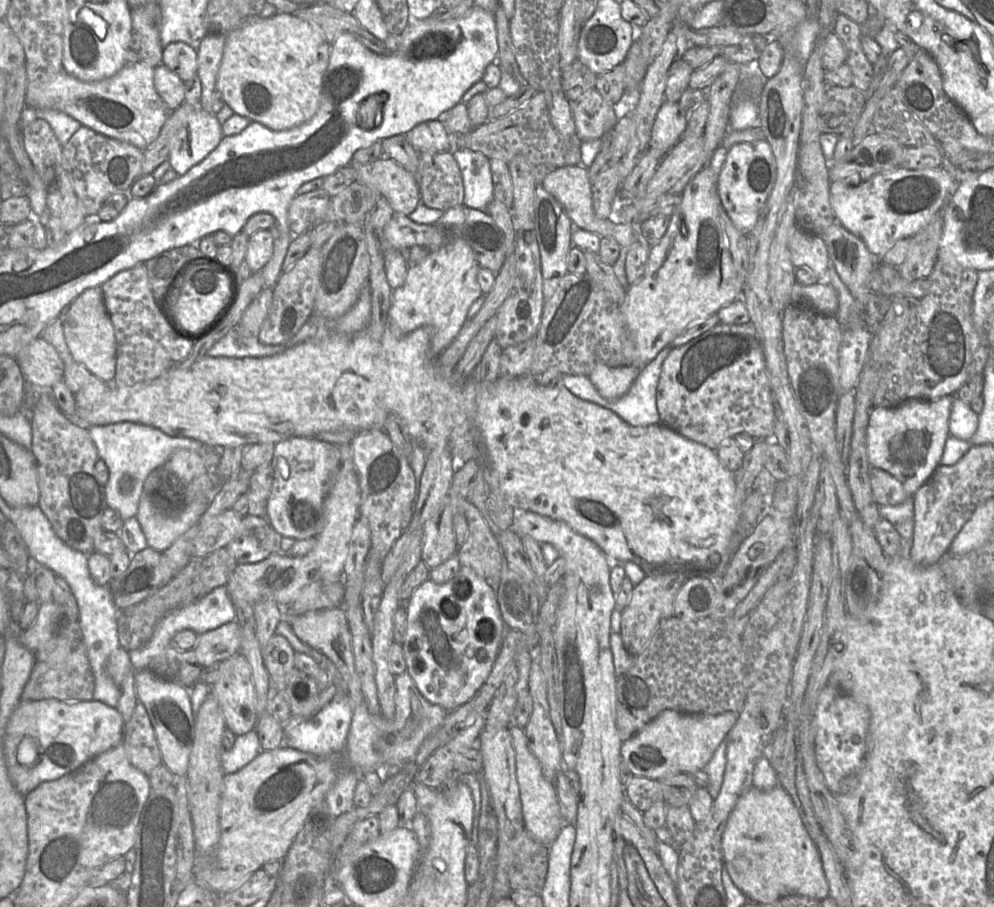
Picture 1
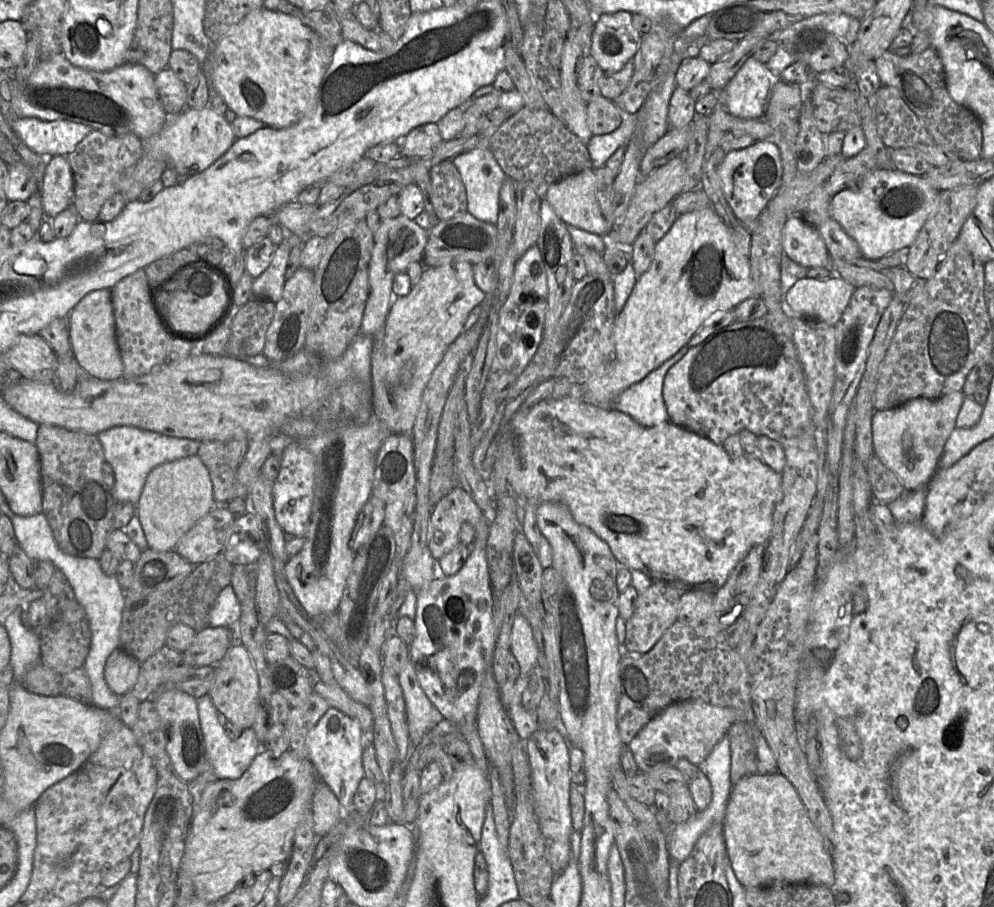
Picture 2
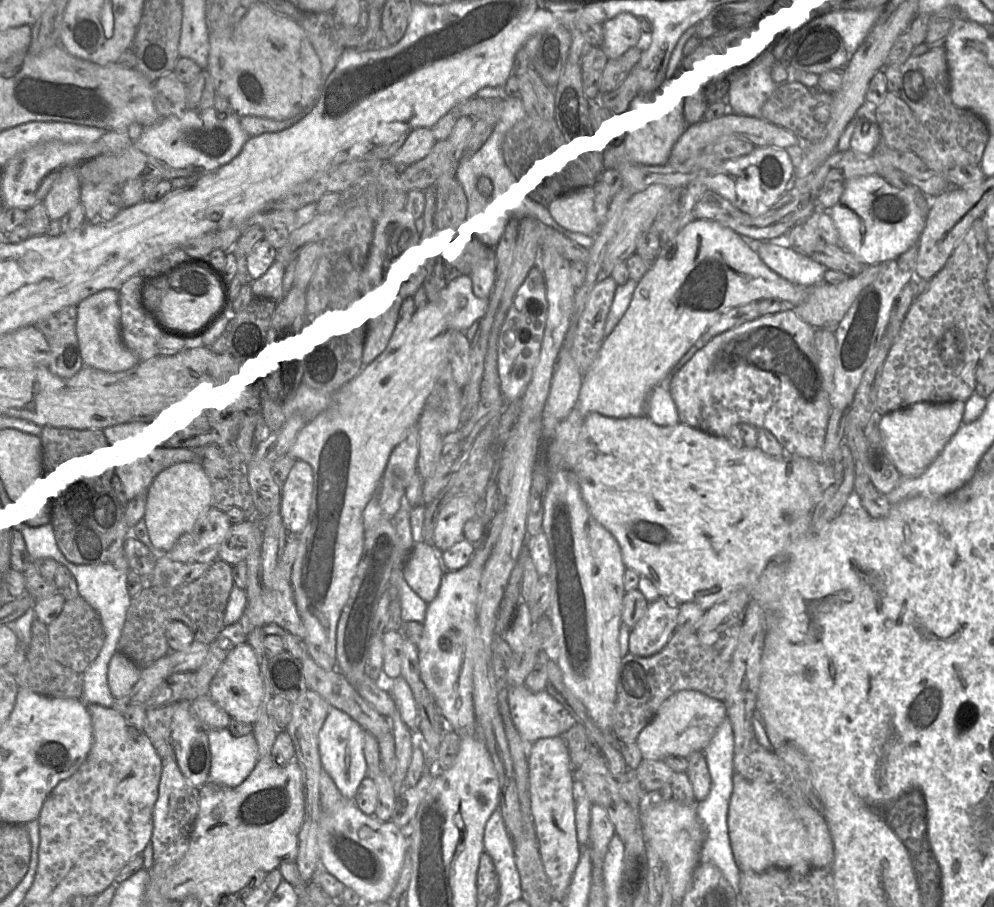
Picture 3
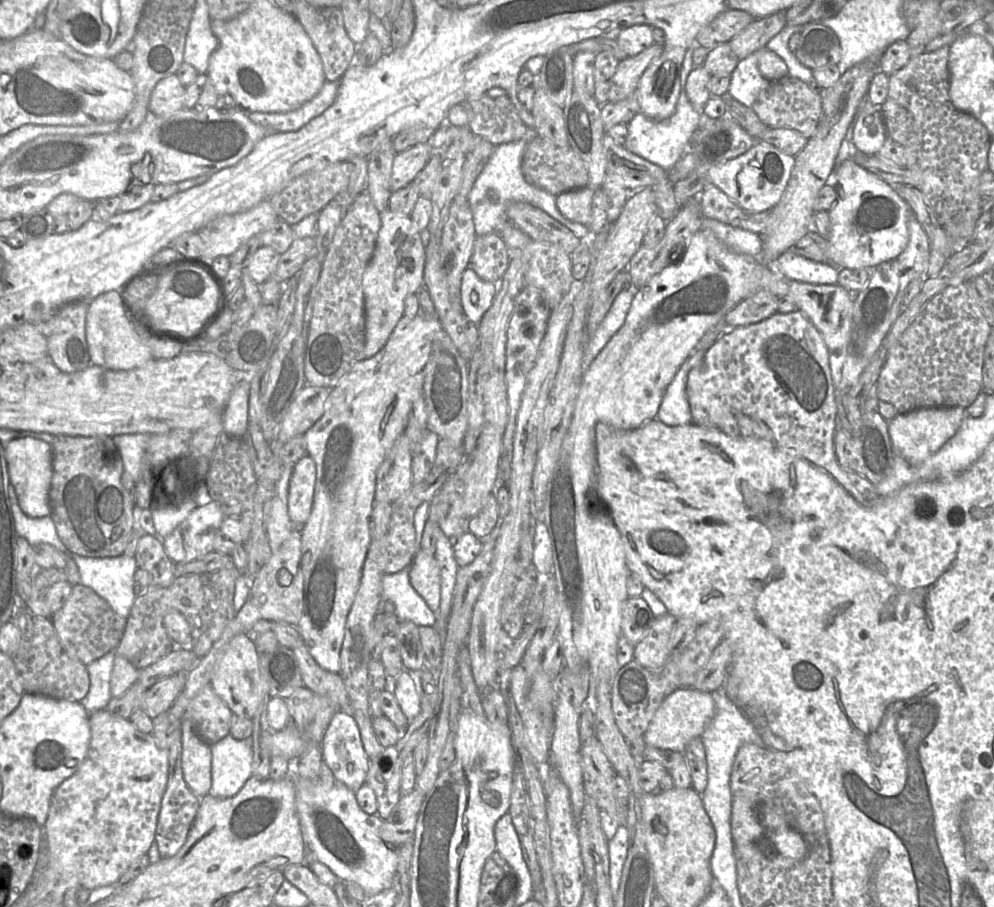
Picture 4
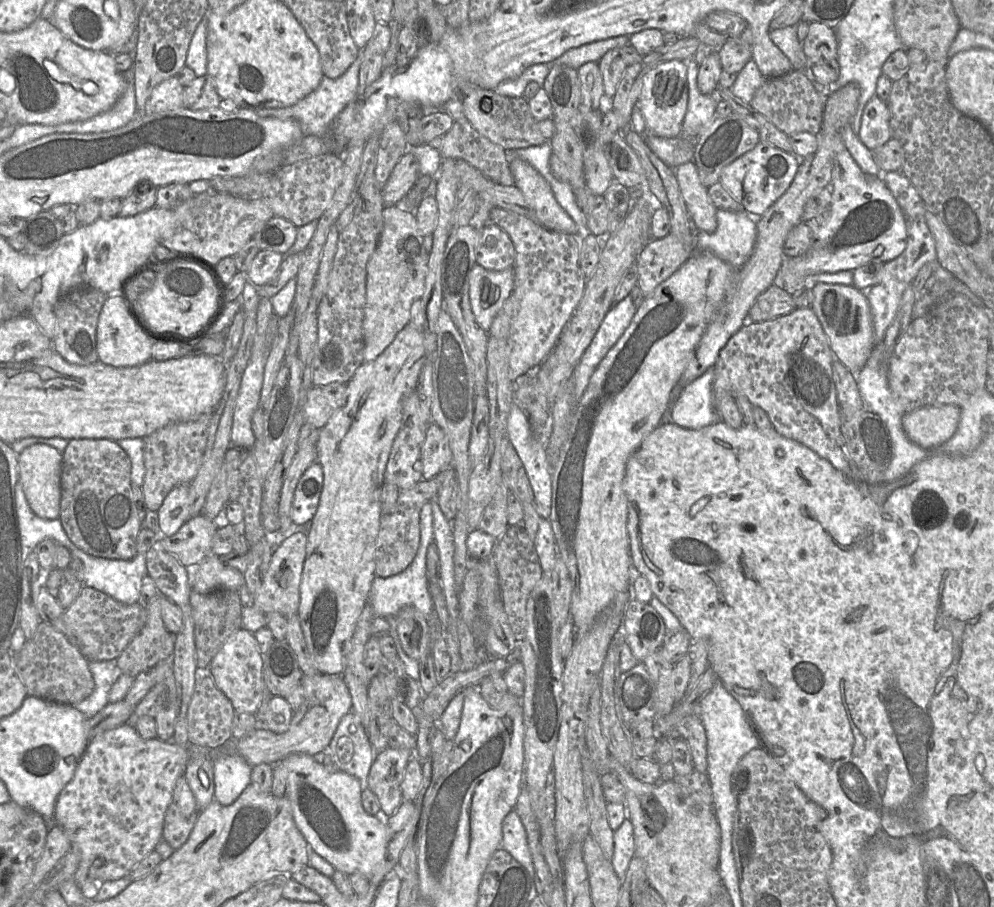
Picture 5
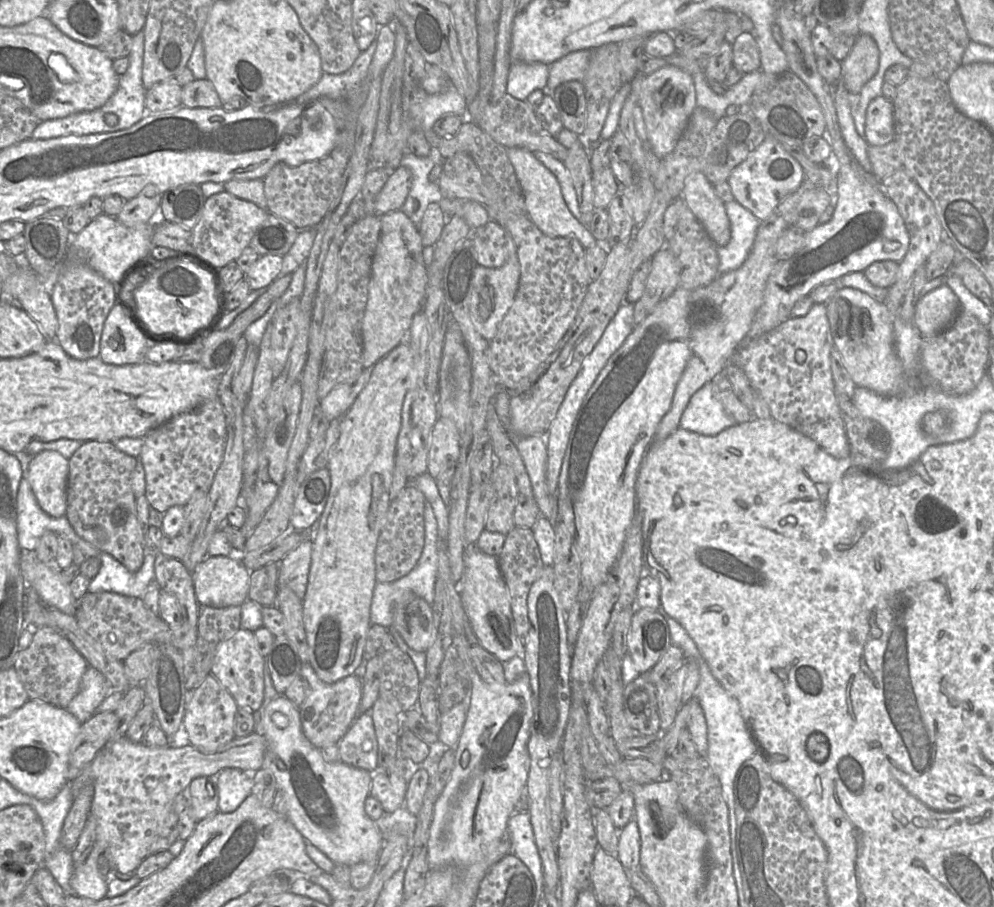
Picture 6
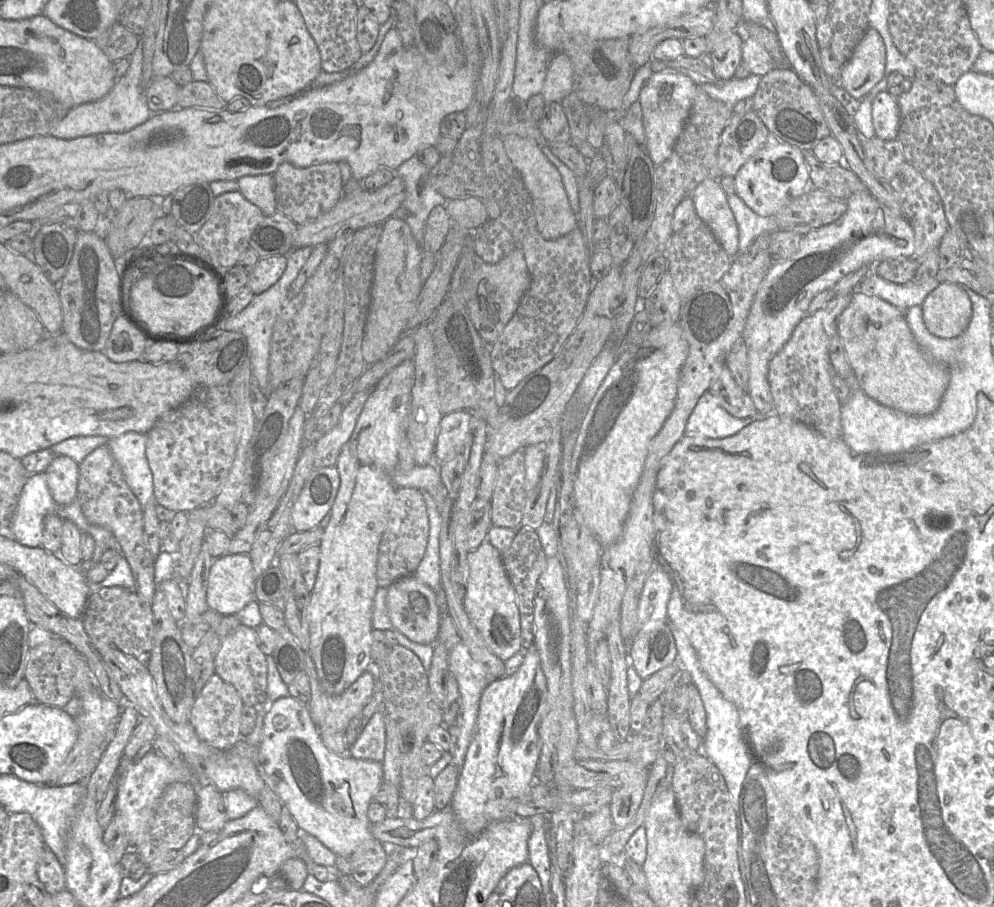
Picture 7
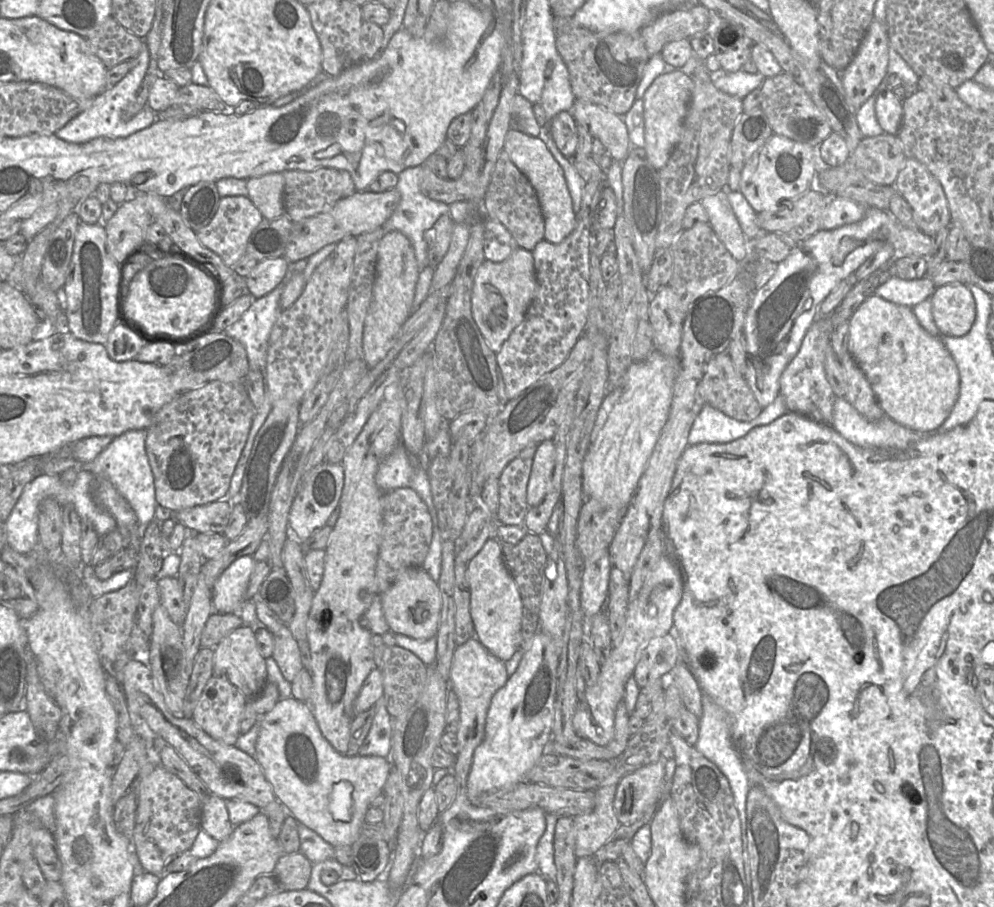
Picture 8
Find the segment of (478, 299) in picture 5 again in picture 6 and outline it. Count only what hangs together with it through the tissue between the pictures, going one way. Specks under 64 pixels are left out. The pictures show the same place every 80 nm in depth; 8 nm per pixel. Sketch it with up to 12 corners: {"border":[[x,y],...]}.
{"border":[[516,254],[498,268],[476,267],[469,308],[491,342],[515,300]]}

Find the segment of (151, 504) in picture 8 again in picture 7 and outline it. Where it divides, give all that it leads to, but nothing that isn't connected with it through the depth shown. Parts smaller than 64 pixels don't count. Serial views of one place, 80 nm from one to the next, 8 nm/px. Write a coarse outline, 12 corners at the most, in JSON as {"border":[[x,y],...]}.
{"border":[[127,432],[108,446],[142,508],[155,503],[147,434]]}

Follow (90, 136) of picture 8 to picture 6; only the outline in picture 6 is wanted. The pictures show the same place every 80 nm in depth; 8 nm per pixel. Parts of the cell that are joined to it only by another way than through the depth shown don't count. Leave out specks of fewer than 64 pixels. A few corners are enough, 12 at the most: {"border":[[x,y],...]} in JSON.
{"border":[[143,30],[100,108],[41,121],[32,139],[130,128],[147,113]]}

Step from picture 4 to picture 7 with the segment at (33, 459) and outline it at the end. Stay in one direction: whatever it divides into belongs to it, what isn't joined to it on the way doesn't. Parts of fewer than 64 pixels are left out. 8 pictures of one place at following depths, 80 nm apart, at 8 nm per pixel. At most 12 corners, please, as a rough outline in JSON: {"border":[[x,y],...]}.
{"border":[[57,455],[44,472],[54,501],[76,499],[79,464]]}

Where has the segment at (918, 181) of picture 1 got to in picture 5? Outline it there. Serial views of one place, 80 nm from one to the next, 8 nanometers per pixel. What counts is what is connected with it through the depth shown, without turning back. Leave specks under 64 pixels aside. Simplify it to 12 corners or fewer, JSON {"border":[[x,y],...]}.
{"border":[[842,138],[830,218],[773,283],[886,263],[906,248],[905,217]]}

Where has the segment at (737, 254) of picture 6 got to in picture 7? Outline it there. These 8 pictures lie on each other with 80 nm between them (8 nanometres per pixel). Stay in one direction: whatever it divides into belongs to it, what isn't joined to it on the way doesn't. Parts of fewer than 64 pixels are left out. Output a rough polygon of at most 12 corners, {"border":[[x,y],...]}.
{"border":[[737,194],[728,204],[738,227],[738,255],[760,234],[776,230]]}

